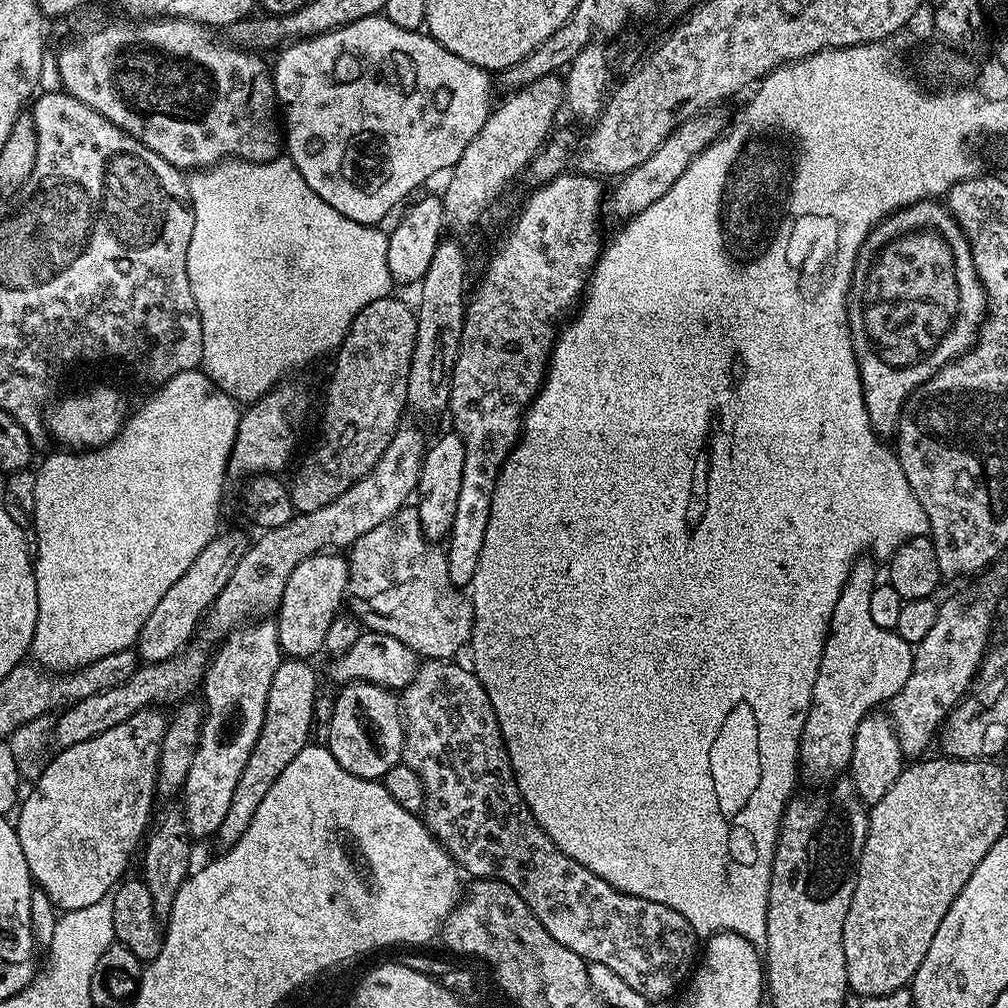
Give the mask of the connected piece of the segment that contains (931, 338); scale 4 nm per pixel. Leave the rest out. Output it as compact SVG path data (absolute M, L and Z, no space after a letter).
M936 198L920 200L916 204L900 208L876 225L876 228L866 238L866 242L862 242L862 246L858 250L858 258L854 262L852 285L848 291L848 329L852 335L854 354L860 367L860 381L864 390L864 401L866 402L868 417L873 428L876 429L881 437L888 438L895 433L896 426L900 422L900 413L904 411L904 406L907 404L909 396L917 388L921 388L929 378L934 374L938 374L938 370L942 370L947 364L957 360L959 356L966 355L973 348L986 319L987 310L988 298L980 281L980 275L976 273L972 248L963 229L960 228L960 224L952 217L952 212L948 209L947 203Z

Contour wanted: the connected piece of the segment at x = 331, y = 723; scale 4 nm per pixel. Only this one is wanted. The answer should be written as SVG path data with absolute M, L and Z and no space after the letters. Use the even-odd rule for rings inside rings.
M361 680L339 689L328 720L326 746L338 766L363 780L383 781L386 770L401 763L404 754L404 718L395 691Z

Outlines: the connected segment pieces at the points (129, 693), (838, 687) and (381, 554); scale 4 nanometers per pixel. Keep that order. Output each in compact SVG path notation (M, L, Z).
M197 642L189 643L184 651L163 660L158 664L144 664L126 678L122 686L114 690L102 690L102 694L90 694L76 704L70 704L59 713L60 721L54 724L54 740L60 748L69 748L78 742L86 742L99 732L110 730L119 724L127 724L128 719L144 708L164 706L167 700L183 701L192 691L199 689L204 682L204 671L208 668L210 652Z
M861 558L856 561L855 566L852 568L850 574L846 578L846 582L842 586L842 594L838 594L838 602L834 602L834 614L830 618L828 623L828 641L824 643L824 649L822 650L822 662L818 666L818 678L814 682L814 694L812 695L812 705L808 711L808 717L806 718L806 726L802 730L800 735L800 763L799 767L812 780L828 780L824 782L832 782L837 779L841 774L849 771L852 755L854 754L854 734L858 730L858 726L862 722L862 718L866 718L873 710L879 709L881 706L887 705L889 700L894 698L894 694L898 694L898 690L902 690L902 686L906 686L906 678L910 678L912 673L912 653L914 651L913 645L907 644L895 630L890 628L883 628L877 626L874 622L874 618L870 614L870 594L872 589L876 587L878 583L878 577L876 577L876 564L875 559Z
M405 506L386 522L374 526L374 530L362 534L352 544L346 556L348 562L347 595L352 596L352 612L364 623L370 632L390 634L398 642L406 642L416 652L417 657L429 660L452 660L460 651L469 647L474 626L474 610L471 599L461 589L450 582L447 551L439 543L427 540L422 534L422 526L415 506Z

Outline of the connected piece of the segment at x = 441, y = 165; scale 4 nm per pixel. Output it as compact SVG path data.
M381 14L362 18L358 22L350 22L350 26L342 26L333 32L321 36L309 36L307 40L297 40L279 49L276 65L271 65L272 85L276 87L276 103L282 117L282 136L286 141L287 159L294 162L298 174L306 178L306 186L322 198L322 202L330 202L338 214L346 214L346 218L354 218L354 222L369 226L379 225L379 220L388 216L388 211L395 204L400 204L419 184L427 182L431 176L439 172L447 173L462 158L466 146L474 142L478 130L486 126L486 118L492 113L492 80L485 69L466 62L466 58L458 58L458 54L450 54L433 36L420 30L394 26L388 17Z

